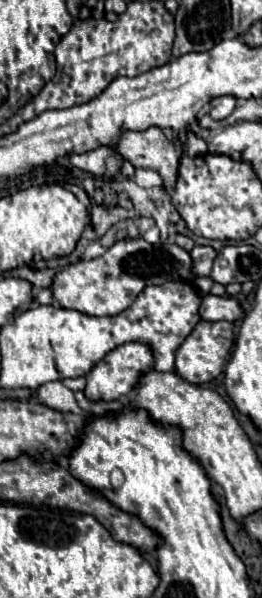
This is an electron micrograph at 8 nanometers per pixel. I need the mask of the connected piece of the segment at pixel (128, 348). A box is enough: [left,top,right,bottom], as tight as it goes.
[84,343,152,401]

